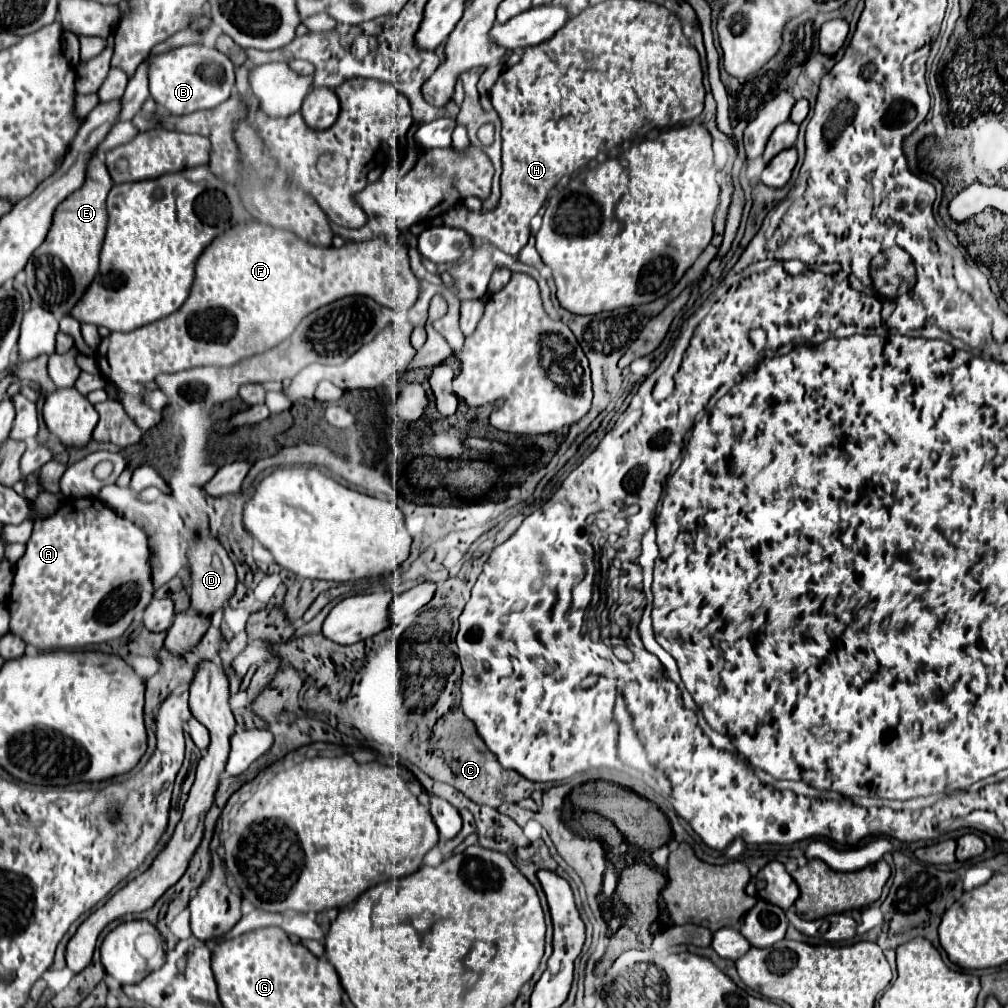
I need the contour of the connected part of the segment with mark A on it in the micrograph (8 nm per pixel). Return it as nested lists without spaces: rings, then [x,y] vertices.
[[[95,497],[65,499],[53,515],[35,521],[31,539],[27,541],[27,551],[15,565],[15,583],[13,583],[11,597],[9,597],[11,633],[17,633],[19,637],[23,637],[25,643],[29,643],[29,645],[33,645],[41,651],[53,651],[53,649],[69,649],[71,651],[71,649],[81,649],[85,645],[107,643],[107,641],[119,639],[129,629],[135,615],[143,613],[143,609],[147,609],[147,605],[153,599],[153,593],[155,593],[155,585],[153,585],[153,579],[151,579],[151,545],[149,545],[147,533],[141,527],[137,527],[135,523],[131,523],[131,521],[123,519],[121,515],[117,515],[113,509],[109,509],[105,503],[101,503]]]

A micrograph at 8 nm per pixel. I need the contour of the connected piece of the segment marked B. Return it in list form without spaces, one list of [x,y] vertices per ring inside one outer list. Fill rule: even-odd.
[[[183,45],[149,61],[149,91],[161,109],[169,115],[189,115],[201,109],[213,109],[231,97],[235,85],[233,63],[227,55],[209,45]]]

